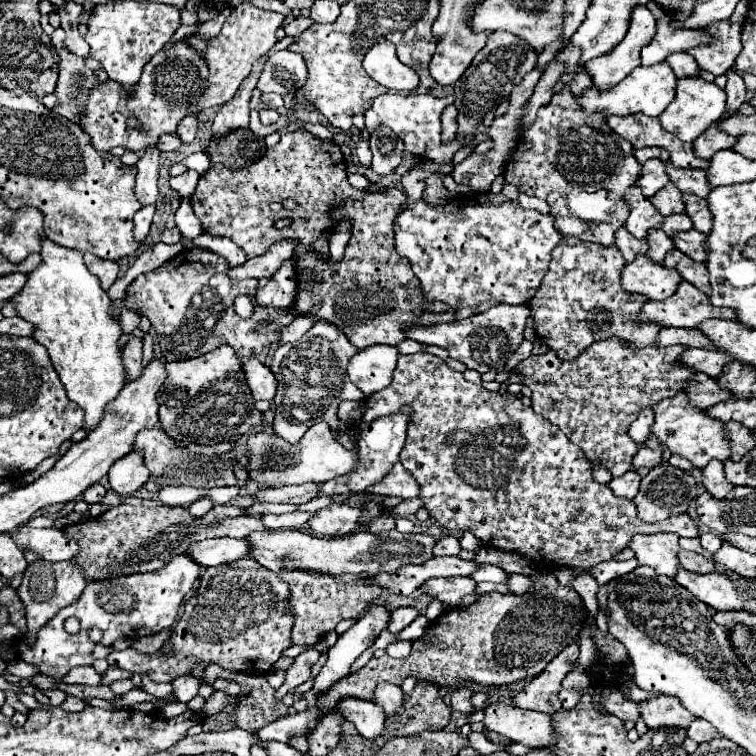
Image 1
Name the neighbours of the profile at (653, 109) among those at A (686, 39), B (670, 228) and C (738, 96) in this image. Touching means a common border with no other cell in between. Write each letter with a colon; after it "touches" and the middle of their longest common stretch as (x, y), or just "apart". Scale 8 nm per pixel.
A: touches (652, 64)
B: apart
C: apart

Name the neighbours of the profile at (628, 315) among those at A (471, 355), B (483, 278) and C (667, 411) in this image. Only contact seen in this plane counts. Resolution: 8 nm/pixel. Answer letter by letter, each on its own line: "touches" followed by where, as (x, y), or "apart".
A: touches (529, 309)
B: touches (546, 270)
C: apart

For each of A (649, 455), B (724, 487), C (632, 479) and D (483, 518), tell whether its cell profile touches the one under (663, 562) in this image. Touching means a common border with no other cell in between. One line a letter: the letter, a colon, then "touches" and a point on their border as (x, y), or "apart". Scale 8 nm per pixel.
A: apart
B: apart
C: apart
D: touches (652, 533)

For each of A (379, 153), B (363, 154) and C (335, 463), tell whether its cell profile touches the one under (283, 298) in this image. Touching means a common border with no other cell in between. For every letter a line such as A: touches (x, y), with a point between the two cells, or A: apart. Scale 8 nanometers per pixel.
A: apart
B: apart
C: apart

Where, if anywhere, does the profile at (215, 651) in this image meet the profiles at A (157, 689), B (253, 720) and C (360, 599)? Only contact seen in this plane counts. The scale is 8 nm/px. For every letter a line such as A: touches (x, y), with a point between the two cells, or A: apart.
A: touches (155, 681)
B: touches (219, 667)
C: touches (289, 606)

